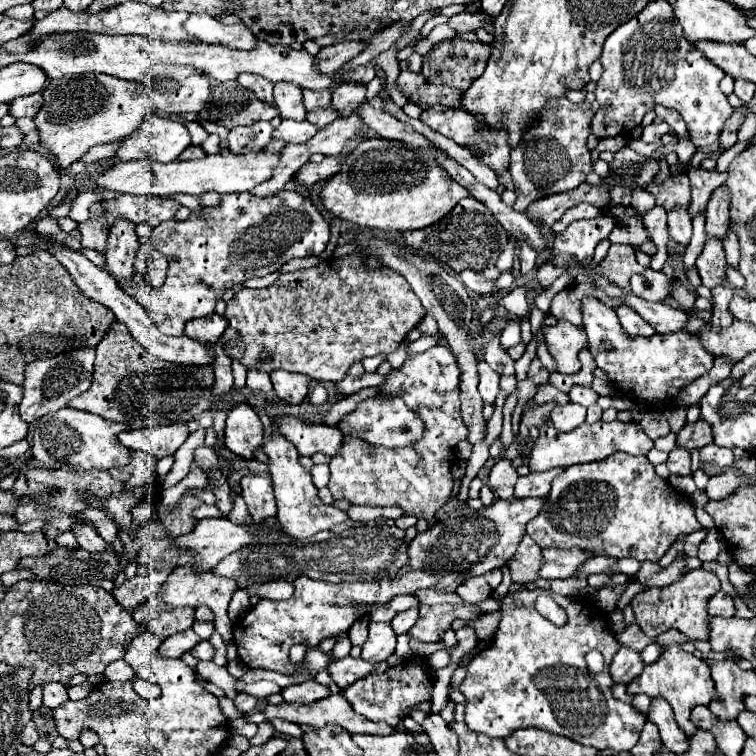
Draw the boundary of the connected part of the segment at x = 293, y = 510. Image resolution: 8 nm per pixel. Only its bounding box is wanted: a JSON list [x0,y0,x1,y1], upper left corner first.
[262,427,348,539]

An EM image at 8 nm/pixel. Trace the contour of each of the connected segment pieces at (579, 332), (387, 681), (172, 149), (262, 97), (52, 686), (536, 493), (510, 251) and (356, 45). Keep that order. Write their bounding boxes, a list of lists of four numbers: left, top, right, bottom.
[[544,321,588,375],[344,655,434,725],[116,115,190,163],[236,73,274,103],[42,683,68,709],[514,467,564,499],[496,233,516,273],[314,41,362,75]]

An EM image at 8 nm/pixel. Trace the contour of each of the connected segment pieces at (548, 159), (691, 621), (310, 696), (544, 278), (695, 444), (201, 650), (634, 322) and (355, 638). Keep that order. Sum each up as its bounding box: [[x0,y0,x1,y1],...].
[[510,97,592,213],[632,569,720,641],[282,679,330,703],[538,261,564,289],[676,421,712,453],[190,641,214,661],[616,305,656,335],[350,617,368,645]]

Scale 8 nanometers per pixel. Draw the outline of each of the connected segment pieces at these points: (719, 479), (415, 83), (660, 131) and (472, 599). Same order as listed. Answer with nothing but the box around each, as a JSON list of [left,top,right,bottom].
[[706,467,740,499],[396,71,424,97],[642,123,670,143],[456,577,492,605]]

